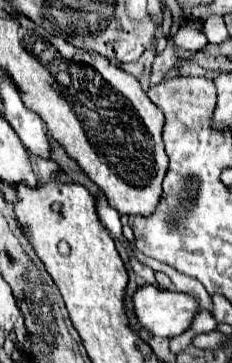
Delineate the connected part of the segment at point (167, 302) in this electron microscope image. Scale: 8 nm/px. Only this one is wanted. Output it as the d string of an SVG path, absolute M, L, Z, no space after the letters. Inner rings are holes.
M145 285L135 291L133 305L139 323L159 337L177 337L187 331L201 311L191 293Z

